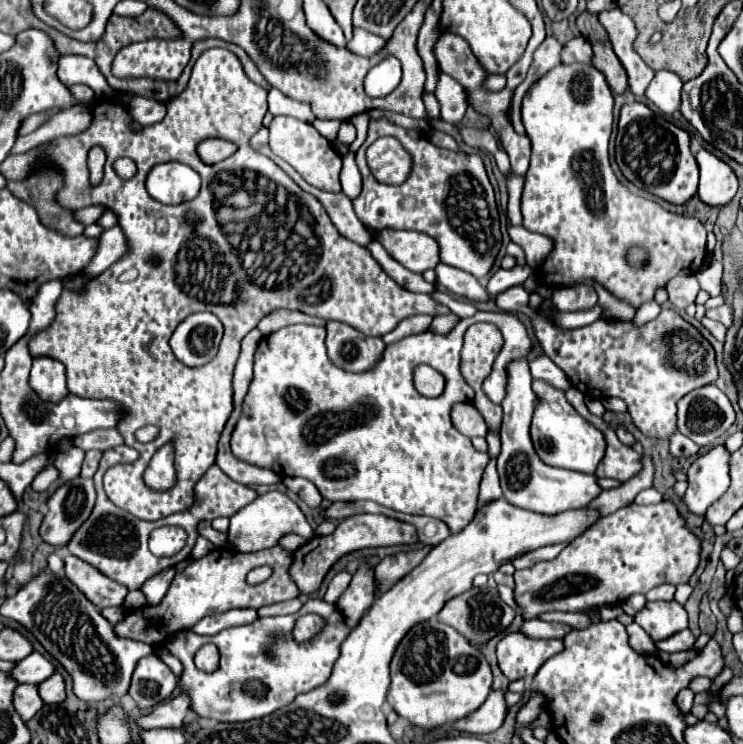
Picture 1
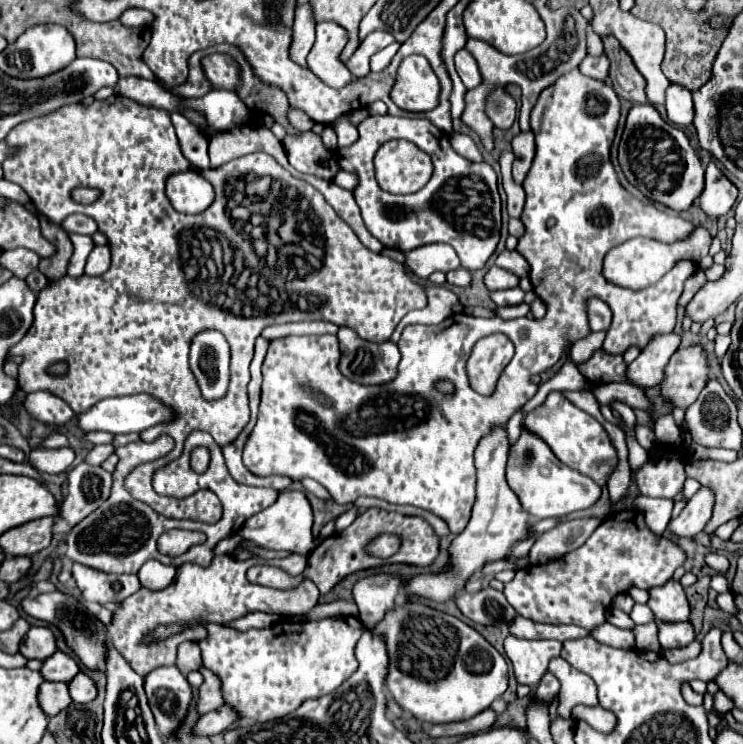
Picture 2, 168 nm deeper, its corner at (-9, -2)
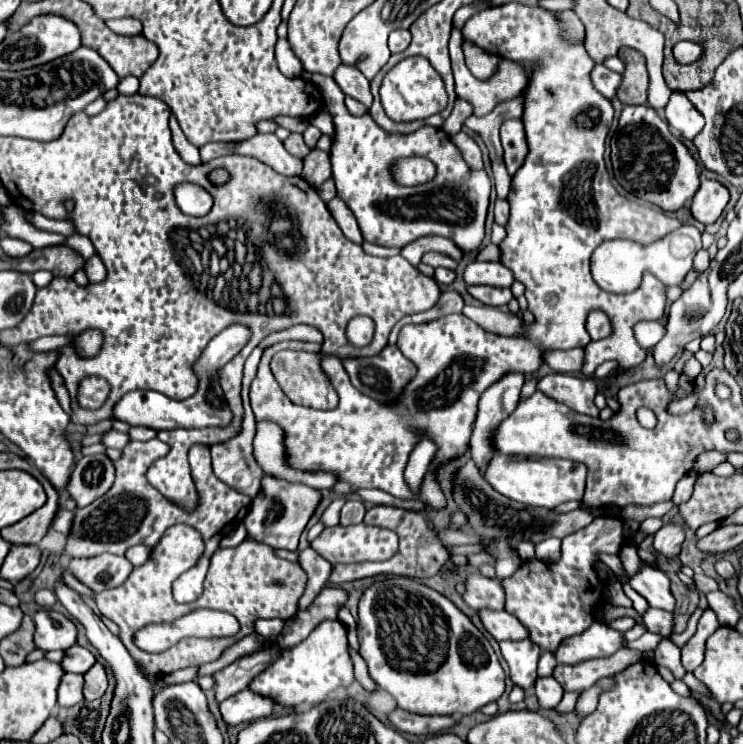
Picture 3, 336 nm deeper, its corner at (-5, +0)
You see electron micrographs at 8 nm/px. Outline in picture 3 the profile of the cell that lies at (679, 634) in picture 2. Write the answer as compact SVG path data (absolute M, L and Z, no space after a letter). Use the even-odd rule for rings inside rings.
M649 608L645 612L643 624L647 626L649 632L663 634L663 636L669 636L673 632L673 626L675 626L671 612L663 612L663 610L655 610L655 608Z

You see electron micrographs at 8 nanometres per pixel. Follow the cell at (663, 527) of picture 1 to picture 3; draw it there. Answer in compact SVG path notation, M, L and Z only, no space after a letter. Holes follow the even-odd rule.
M597 516L589 526L583 530L567 536L561 544L561 558L557 562L541 562L541 560L529 560L523 562L517 572L509 578L503 578L503 590L505 590L505 610L511 612L521 620L521 624L529 630L529 638L539 644L543 650L555 650L559 642L567 636L575 636L579 632L585 632L595 622L595 610L597 604L603 600L603 580L599 578L595 564L599 562L599 554L621 554L623 542L625 542L625 522L619 516Z

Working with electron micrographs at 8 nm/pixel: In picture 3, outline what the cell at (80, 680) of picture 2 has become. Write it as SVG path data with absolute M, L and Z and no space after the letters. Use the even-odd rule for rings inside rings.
M97 662L95 666L91 666L85 672L85 682L83 682L83 696L85 700L97 700L103 696L105 688L107 688L107 674L105 668Z

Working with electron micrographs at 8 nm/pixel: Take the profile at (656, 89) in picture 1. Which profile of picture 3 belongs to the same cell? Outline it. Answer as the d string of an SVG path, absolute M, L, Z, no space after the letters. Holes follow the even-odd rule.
M683 92L671 94L669 104L665 106L665 118L669 124L673 124L673 128L681 130L681 134L689 140L693 140L705 124L703 116L695 110L695 106L687 100Z

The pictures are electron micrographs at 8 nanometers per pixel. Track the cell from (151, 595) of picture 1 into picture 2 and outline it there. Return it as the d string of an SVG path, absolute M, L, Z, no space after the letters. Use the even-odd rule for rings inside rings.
M145 562L139 570L139 580L141 580L141 586L145 588L151 588L151 590L161 590L165 586L171 584L171 580L175 578L175 566L165 566L161 562Z

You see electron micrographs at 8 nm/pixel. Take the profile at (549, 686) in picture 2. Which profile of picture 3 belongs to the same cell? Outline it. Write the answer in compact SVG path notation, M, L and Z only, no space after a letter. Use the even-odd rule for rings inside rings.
M543 652L541 654L541 660L539 660L539 670L537 670L537 676L539 678L547 678L547 676L553 676L553 670L557 666L557 660L551 652Z

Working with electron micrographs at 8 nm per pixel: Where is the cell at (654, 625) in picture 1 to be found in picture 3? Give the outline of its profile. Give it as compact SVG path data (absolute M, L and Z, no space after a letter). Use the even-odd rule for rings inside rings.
M641 566L641 570L635 576L631 576L629 584L649 602L651 608L661 608L667 612L675 610L671 582L661 570L655 570L651 566Z

